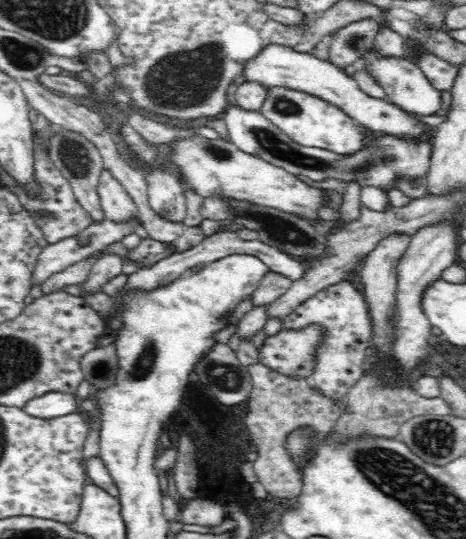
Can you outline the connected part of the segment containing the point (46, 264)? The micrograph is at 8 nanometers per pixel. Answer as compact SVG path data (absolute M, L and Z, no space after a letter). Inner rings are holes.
M137 214L134 220L128 220L128 222L112 222L108 218L95 220L94 224L88 226L86 230L82 230L80 234L64 238L64 240L56 242L56 244L45 246L40 252L40 256L38 256L38 264L36 264L36 270L34 270L34 276L32 276L35 284L43 284L47 278L50 278L53 274L58 274L58 272L64 272L68 266L76 264L76 262L82 262L82 260L86 260L90 256L97 256L106 246L116 244L116 242L124 240L126 236L134 234L140 224L142 225L142 221L140 221Z

